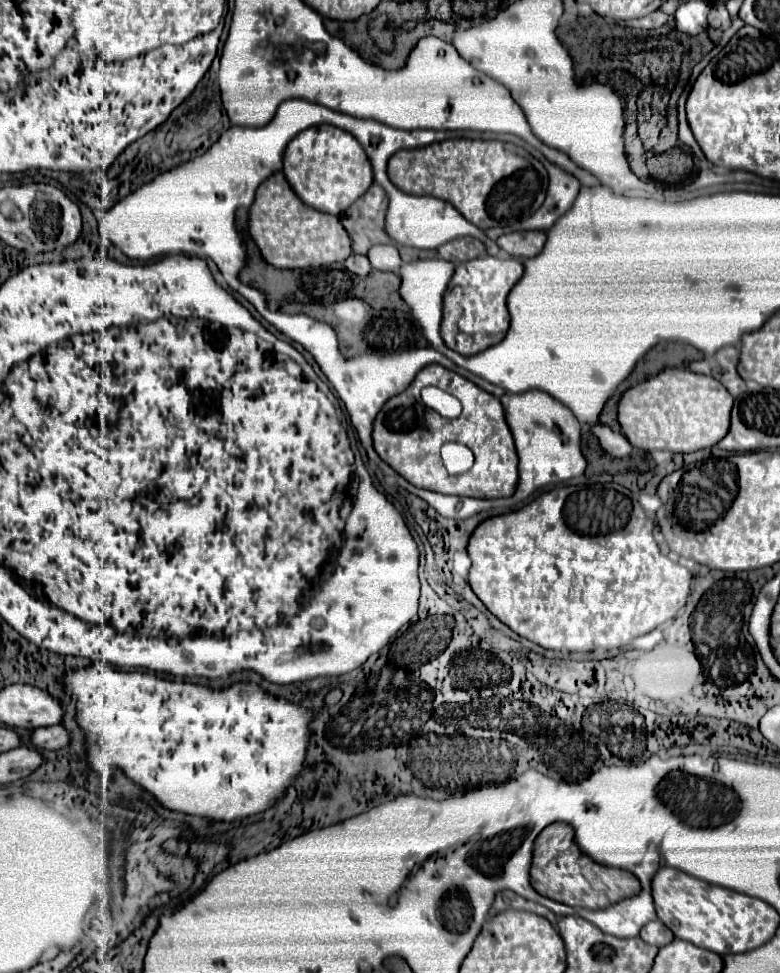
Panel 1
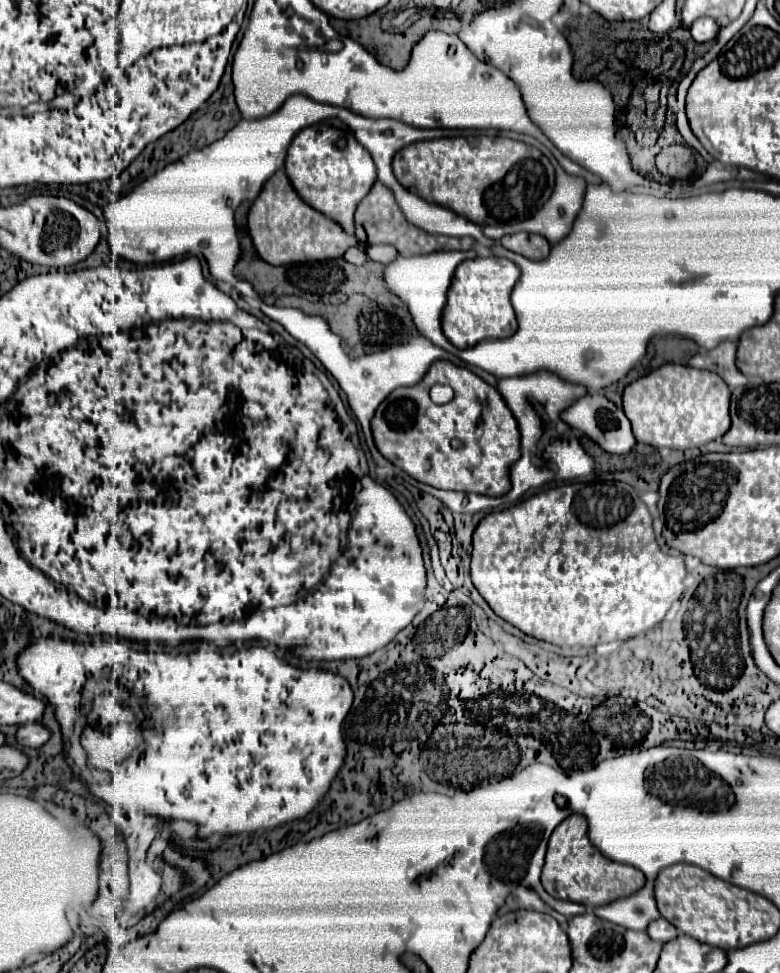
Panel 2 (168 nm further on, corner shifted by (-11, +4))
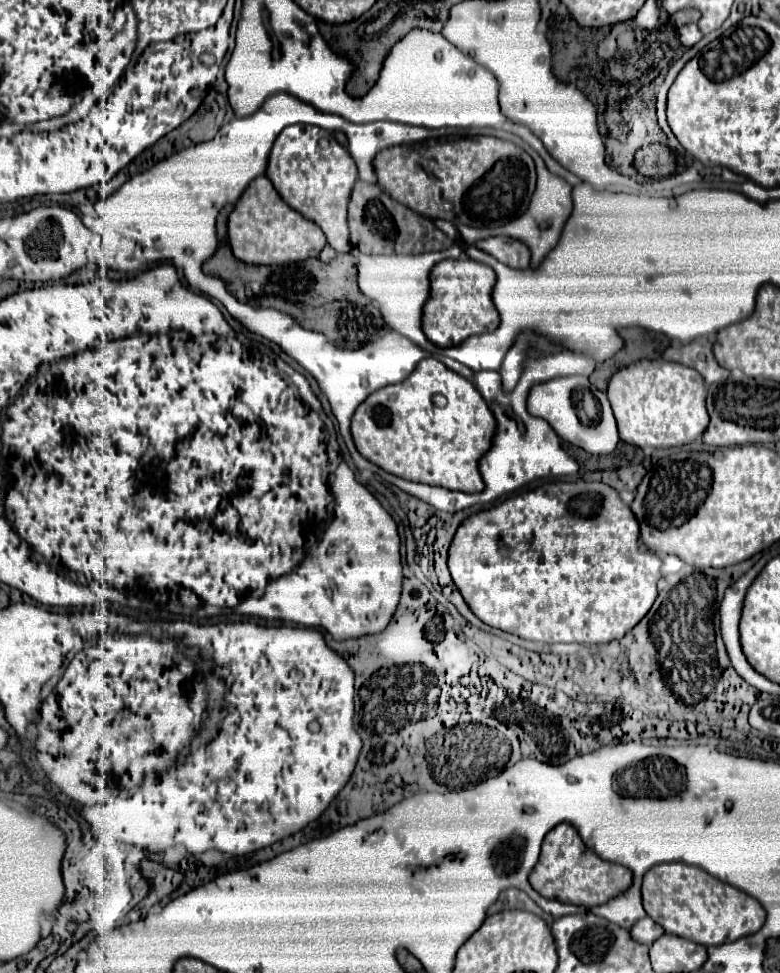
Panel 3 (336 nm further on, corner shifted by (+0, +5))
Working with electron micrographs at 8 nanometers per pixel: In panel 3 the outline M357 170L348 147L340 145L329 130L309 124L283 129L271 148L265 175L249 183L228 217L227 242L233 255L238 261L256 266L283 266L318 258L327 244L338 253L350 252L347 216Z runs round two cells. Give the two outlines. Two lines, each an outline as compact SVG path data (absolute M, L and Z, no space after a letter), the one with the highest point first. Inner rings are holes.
M295 124L286 127L277 136L271 148L266 177L269 177L281 198L295 208L303 217L319 225L326 235L327 244L338 253L350 252L349 229L347 223L348 206L351 193L357 181L357 165L351 157L347 146L340 145L329 130L309 124Z
M269 177L255 178L228 217L227 242L238 261L256 266L283 266L292 262L302 262L318 258L327 245L326 235L319 225L303 217L275 190Z

